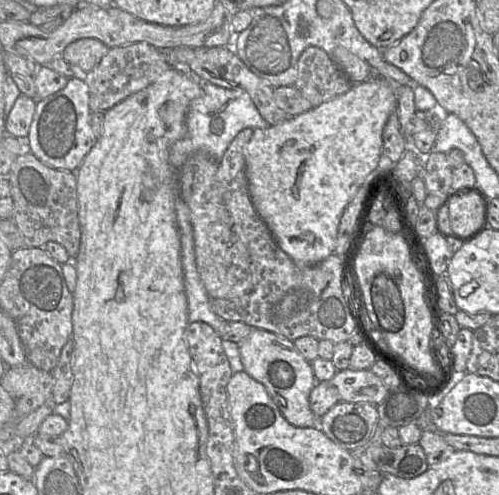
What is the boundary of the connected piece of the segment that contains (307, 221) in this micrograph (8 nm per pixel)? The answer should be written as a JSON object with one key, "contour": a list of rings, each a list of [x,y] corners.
{"contour":[[[372,76],[369,79],[365,80],[364,82],[353,84],[352,87],[344,94],[336,96],[333,99],[322,103],[321,105],[319,105],[317,107],[313,107],[311,110],[309,110],[307,112],[304,112],[304,113],[299,114],[294,117],[289,117],[287,120],[283,121],[282,123],[279,123],[276,125],[271,125],[268,128],[253,129],[254,130],[253,135],[245,148],[246,177],[248,180],[248,188],[249,188],[251,201],[252,201],[257,213],[259,214],[261,219],[265,222],[266,226],[272,233],[278,246],[299,266],[312,266],[312,265],[318,264],[318,263],[322,262],[325,258],[330,256],[331,254],[334,254],[334,250],[336,247],[336,239],[337,239],[337,235],[338,235],[338,228],[339,228],[340,220],[341,220],[342,214],[344,212],[344,209],[346,208],[348,203],[352,200],[352,198],[358,191],[359,187],[362,186],[365,182],[371,181],[371,180],[368,180],[368,176],[378,166],[378,163],[379,163],[379,160],[380,160],[380,157],[382,154],[383,129],[384,129],[384,126],[385,126],[390,114],[397,108],[396,86],[405,86],[405,85],[393,85],[393,84],[391,84],[391,82],[387,81],[386,79],[384,79],[380,76]]]}

